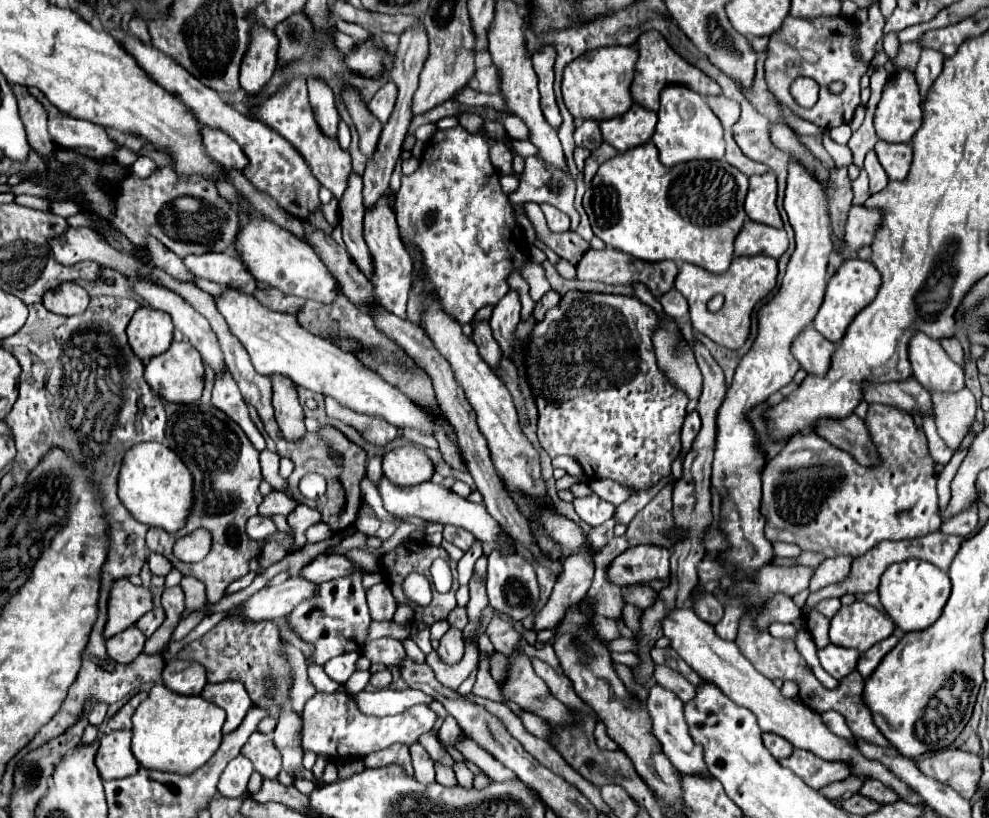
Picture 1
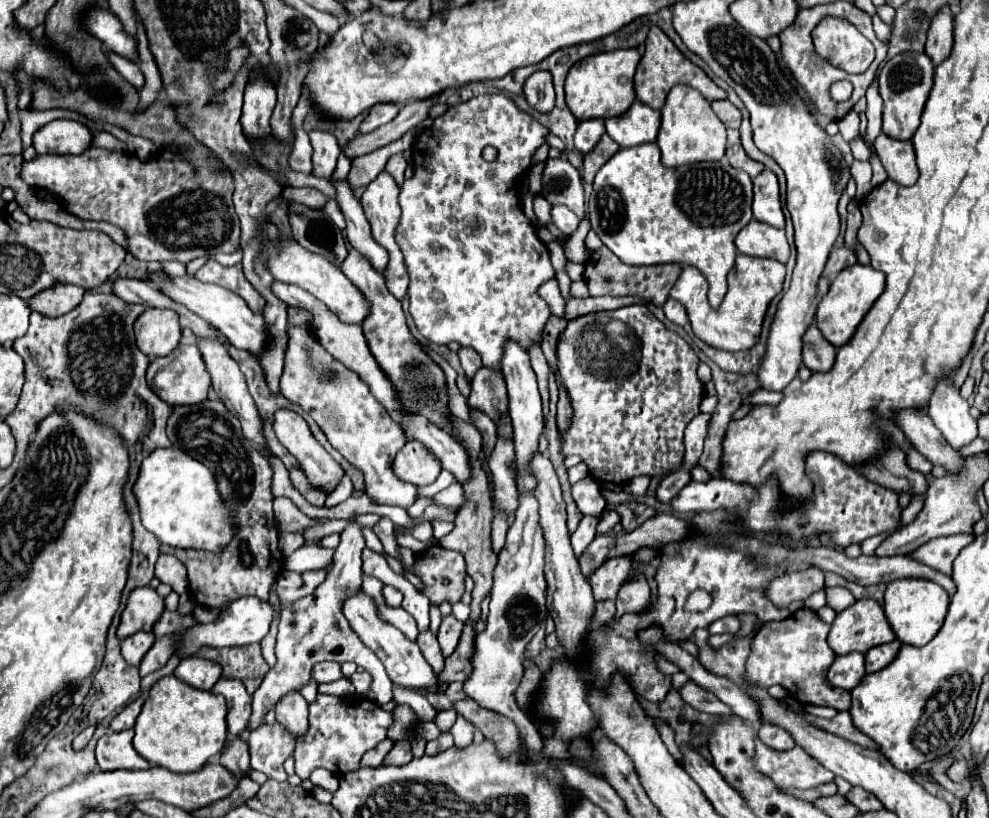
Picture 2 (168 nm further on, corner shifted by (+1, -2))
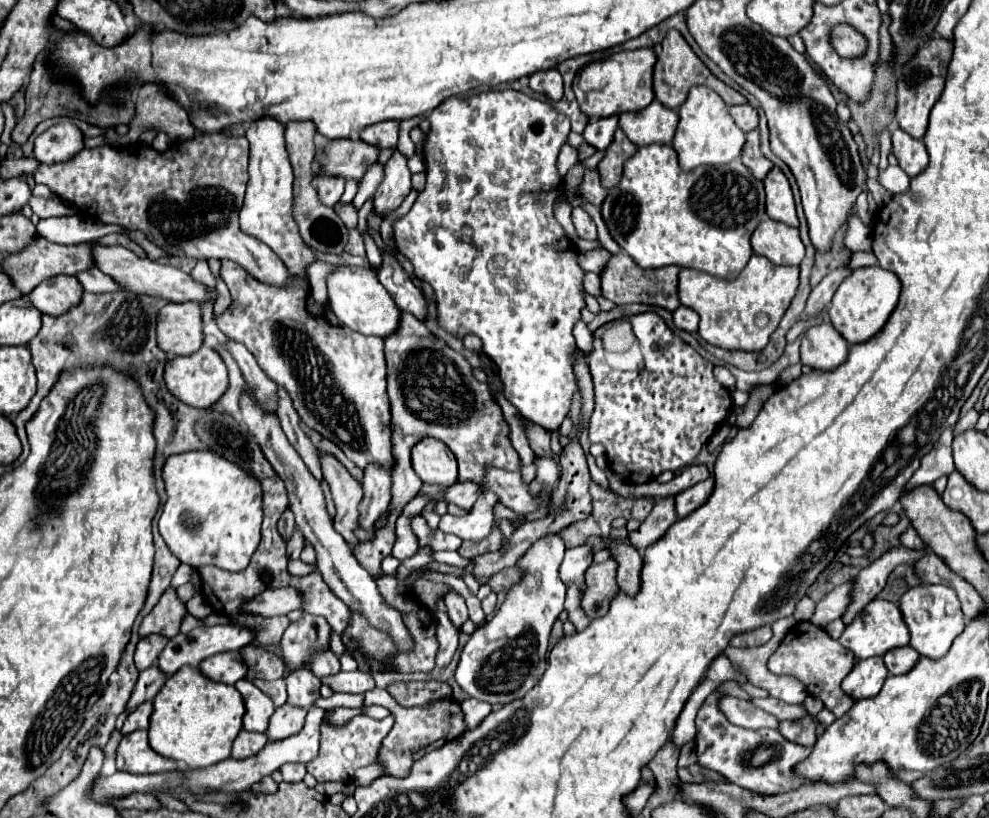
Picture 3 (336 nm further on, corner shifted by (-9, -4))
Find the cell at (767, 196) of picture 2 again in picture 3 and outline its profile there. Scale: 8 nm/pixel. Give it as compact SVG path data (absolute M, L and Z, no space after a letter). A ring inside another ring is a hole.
M774 166L768 172L768 176L764 178L764 186L766 186L766 214L776 222L798 226L792 190L788 178L782 174L778 166Z

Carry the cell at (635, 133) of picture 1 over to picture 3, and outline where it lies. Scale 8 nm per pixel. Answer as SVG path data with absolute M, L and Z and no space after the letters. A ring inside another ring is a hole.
M654 100L648 108L640 112L620 114L618 126L628 136L632 144L670 144L676 132L678 114L670 108L664 108L658 100Z

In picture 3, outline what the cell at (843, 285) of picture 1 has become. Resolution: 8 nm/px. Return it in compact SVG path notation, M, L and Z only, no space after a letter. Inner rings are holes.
M868 266L868 268L856 268L854 274L844 280L832 302L830 302L830 322L832 326L850 342L850 344L860 344L864 340L870 340L888 320L890 312L894 310L900 294L900 280L894 272L884 270L880 266Z

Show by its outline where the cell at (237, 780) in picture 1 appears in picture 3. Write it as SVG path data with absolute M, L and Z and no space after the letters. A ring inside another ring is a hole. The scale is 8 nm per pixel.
M240 730L232 744L232 758L250 758L266 746L266 734L252 734L248 730Z

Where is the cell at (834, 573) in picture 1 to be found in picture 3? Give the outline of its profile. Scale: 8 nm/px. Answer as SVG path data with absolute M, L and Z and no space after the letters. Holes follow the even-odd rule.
M908 526L908 528L900 534L900 544L902 544L902 546L910 546L910 548L920 548L922 540L920 540L920 536L916 534L916 530L914 530L912 526Z

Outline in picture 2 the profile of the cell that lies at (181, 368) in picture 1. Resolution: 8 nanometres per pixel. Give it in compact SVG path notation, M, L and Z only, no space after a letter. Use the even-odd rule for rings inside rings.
M178 346L164 358L154 358L150 362L146 380L156 396L160 396L170 406L190 406L206 400L210 388L210 374L202 360L202 354L196 346Z

